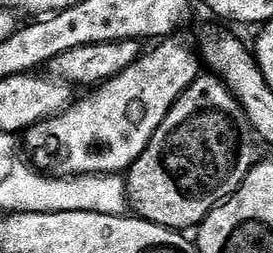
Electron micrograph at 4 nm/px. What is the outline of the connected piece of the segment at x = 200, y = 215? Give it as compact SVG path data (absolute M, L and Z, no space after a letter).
M200 74L169 109L145 153L126 172L125 195L130 206L135 206L134 214L162 227L198 228L212 209L237 193L255 166L256 139L243 106L222 79Z

